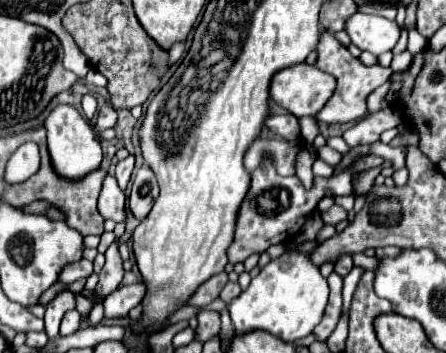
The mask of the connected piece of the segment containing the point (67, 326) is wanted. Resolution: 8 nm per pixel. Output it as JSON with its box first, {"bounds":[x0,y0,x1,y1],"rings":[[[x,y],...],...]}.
{"bounds":[60,310,80,336],"rings":[[[72,310],[72,312],[68,312],[68,314],[62,318],[60,334],[62,334],[62,336],[70,336],[70,334],[74,334],[78,328],[80,328],[80,312],[78,312],[78,310]]]}

